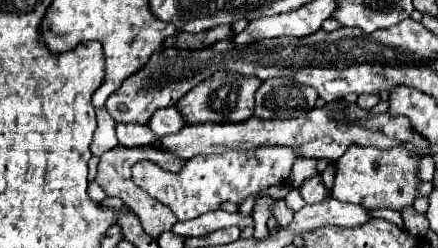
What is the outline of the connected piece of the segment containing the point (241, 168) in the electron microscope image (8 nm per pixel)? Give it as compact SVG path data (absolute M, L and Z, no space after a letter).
M270 146L270 148L250 148L250 150L230 150L220 156L194 156L182 168L182 172L166 172L154 162L138 162L132 168L132 180L148 192L152 198L168 206L178 220L196 218L208 210L218 210L224 202L242 204L250 194L256 194L272 184L286 182L290 168L298 152L292 148Z

